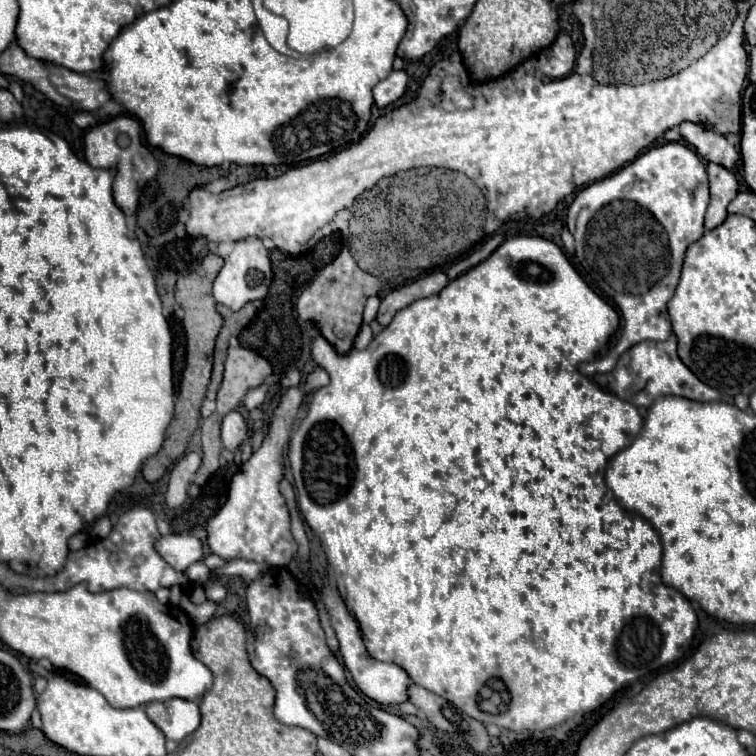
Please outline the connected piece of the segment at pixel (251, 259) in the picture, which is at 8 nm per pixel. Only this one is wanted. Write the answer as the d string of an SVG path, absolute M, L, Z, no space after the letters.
M242 239L234 245L232 253L228 255L224 267L220 269L216 281L214 281L214 299L232 311L238 311L250 301L264 299L268 293L272 281L272 269L270 269L270 257L266 247L260 239Z

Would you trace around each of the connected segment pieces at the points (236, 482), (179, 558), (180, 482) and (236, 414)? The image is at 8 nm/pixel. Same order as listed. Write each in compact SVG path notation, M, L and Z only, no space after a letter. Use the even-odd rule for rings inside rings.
M316 369L314 373L308 375L308 381L304 385L290 387L286 391L280 405L274 411L274 417L270 421L270 433L264 439L262 447L256 453L252 453L252 457L242 465L240 473L232 477L224 507L206 523L208 547L212 553L230 561L248 559L248 561L268 563L272 567L284 567L288 565L290 557L298 551L296 541L290 533L288 507L282 493L278 491L278 483L284 475L282 449L284 449L284 443L288 443L290 439L290 427L300 409L302 395L328 385L328 381L330 381L328 373L324 369Z
M164 535L156 543L156 551L178 571L204 557L204 545L194 535Z
M190 451L186 453L170 471L170 481L168 481L168 491L166 491L166 505L170 509L176 509L184 503L186 491L190 481L194 479L194 473L200 467L200 455Z
M230 411L222 421L222 445L236 451L248 437L248 423L240 411Z

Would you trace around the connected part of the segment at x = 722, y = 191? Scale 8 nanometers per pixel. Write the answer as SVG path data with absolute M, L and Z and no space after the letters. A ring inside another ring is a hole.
M708 163L706 171L708 171L708 179L710 179L710 203L708 203L704 227L706 227L706 231L710 231L726 219L726 215L728 215L726 207L738 193L738 181L728 169L718 167L716 163Z

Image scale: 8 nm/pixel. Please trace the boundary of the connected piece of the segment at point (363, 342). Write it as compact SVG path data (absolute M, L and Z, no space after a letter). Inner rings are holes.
M362 325L360 333L354 339L354 349L366 349L370 341L372 341L372 329L368 325Z

